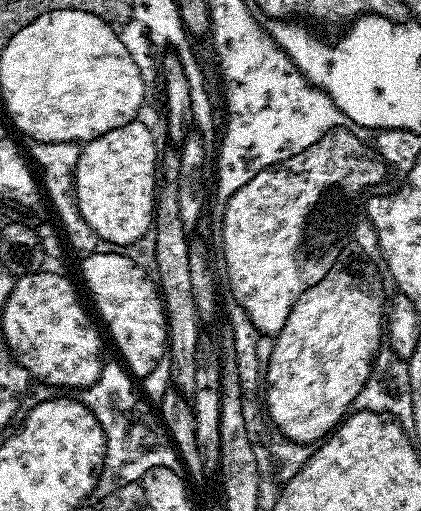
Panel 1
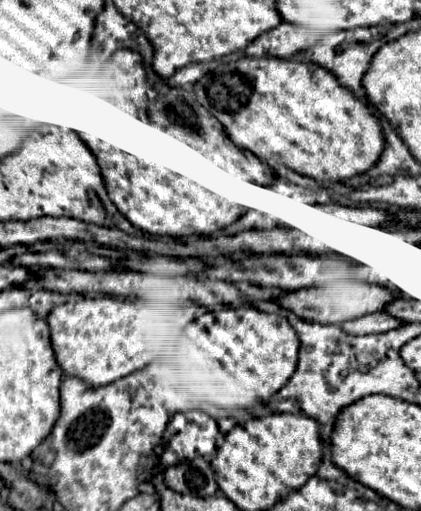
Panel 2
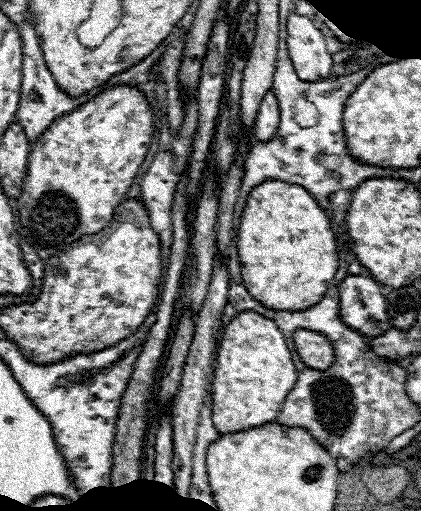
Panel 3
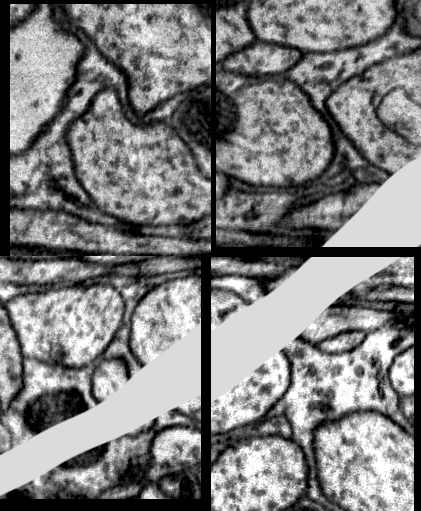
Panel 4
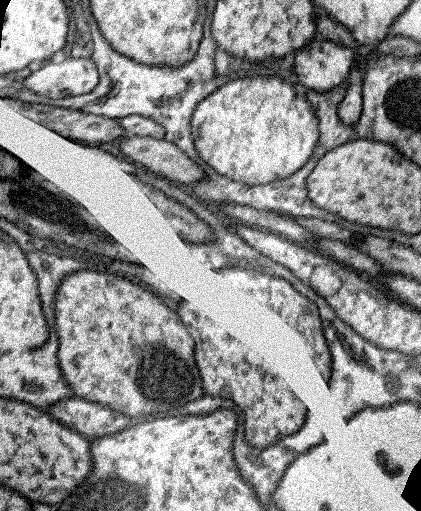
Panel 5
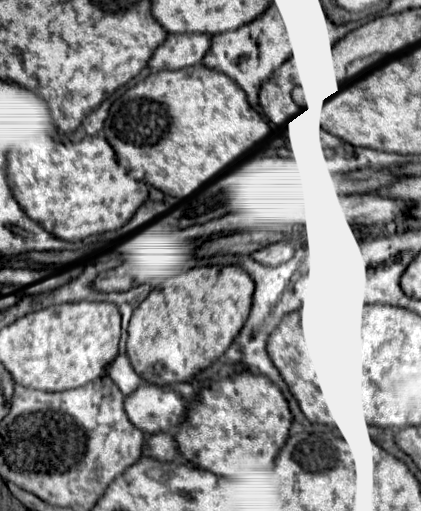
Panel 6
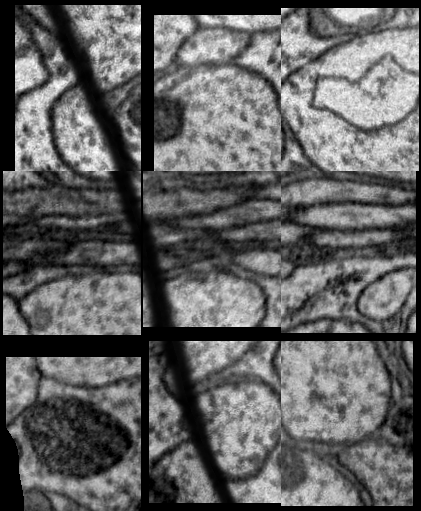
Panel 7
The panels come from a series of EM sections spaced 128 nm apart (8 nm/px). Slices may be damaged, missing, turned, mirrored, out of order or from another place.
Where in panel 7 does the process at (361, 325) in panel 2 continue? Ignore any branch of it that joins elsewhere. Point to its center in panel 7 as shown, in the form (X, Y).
(275, 262)

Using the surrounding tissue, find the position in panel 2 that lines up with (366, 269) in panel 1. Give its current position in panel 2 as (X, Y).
(237, 80)

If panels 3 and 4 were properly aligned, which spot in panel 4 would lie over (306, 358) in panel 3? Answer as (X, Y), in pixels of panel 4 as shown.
(100, 372)

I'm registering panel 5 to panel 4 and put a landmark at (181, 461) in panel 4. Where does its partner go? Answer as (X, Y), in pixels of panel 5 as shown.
(318, 46)

